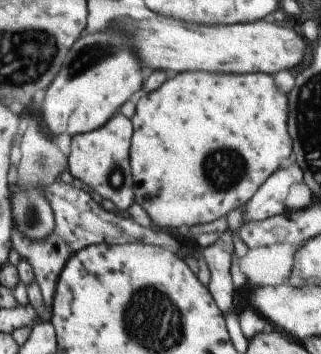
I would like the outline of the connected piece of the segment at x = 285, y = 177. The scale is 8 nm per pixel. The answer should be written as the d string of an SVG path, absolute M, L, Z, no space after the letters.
M296 163L287 168L275 170L244 203L243 222L282 214L286 210L283 201L285 201L287 189L292 183L299 183L299 181L302 181L302 171Z

